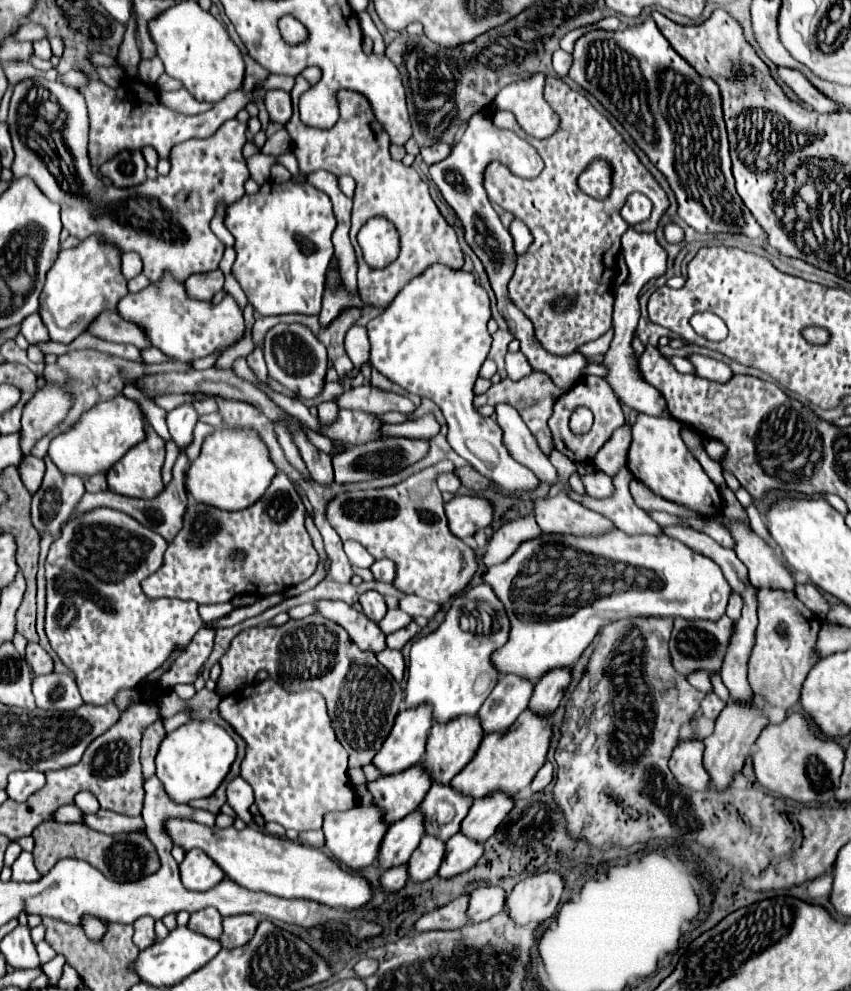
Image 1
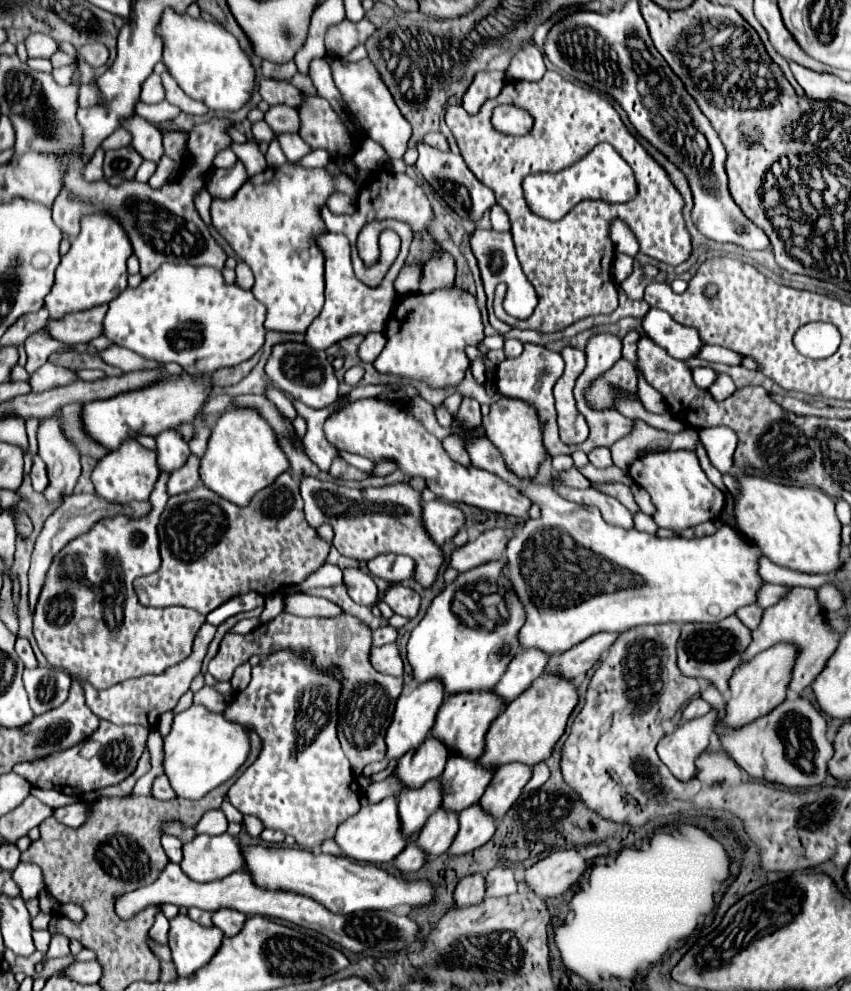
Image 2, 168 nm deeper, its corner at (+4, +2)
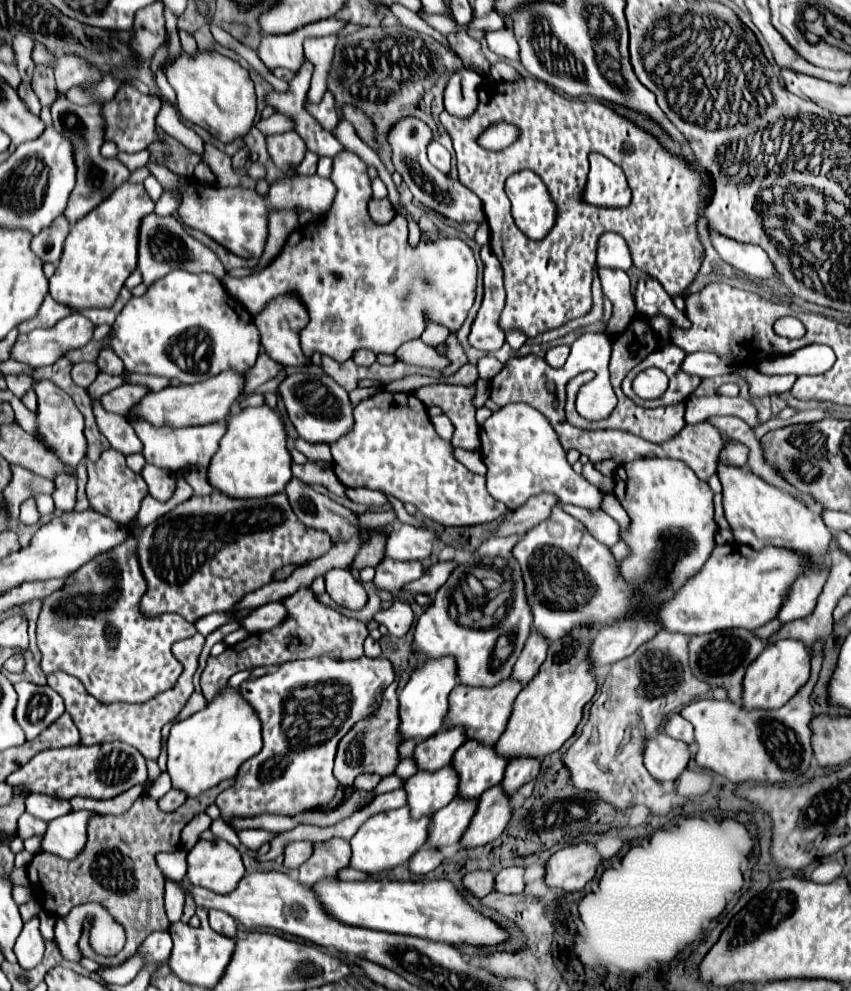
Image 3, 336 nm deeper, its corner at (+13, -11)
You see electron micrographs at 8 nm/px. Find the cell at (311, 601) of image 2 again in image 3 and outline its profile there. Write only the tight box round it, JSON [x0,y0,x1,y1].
[241,603,287,633]

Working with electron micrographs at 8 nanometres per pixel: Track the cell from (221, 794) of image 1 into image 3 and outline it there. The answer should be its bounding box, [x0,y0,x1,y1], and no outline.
[27,781,229,967]

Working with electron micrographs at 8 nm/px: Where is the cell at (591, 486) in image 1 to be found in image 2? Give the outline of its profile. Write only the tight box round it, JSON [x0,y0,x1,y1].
[558,468,592,488]

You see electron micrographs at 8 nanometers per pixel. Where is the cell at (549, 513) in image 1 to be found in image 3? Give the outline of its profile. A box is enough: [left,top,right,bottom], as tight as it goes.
[331,391,507,527]

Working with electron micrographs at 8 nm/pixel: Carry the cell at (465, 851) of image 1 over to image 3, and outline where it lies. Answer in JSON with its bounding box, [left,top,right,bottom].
[461,785,513,847]

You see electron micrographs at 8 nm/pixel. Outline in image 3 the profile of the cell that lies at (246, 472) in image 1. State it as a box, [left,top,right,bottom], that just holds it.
[207,405,293,499]

